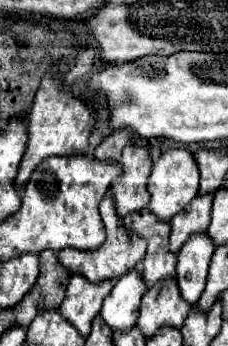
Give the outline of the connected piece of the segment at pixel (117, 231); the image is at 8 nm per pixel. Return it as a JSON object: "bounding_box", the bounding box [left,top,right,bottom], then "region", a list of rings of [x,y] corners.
{"bounding_box":[58,196,144,282],"region":[[[106,196],[100,202],[100,214],[106,226],[106,240],[102,246],[98,246],[96,250],[76,250],[76,248],[64,248],[58,252],[58,260],[70,270],[70,272],[80,272],[84,274],[90,282],[98,282],[98,280],[108,280],[114,276],[122,276],[128,270],[136,268],[140,264],[140,260],[144,258],[144,240],[138,234],[128,234],[126,228],[122,226],[120,216],[116,216],[116,206],[112,196]]]}

